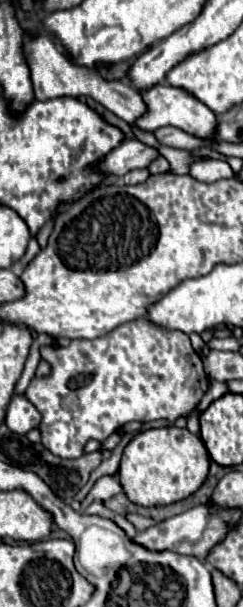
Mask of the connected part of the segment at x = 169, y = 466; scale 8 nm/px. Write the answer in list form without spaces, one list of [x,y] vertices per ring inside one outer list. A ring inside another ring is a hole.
[[[172,425],[164,429],[142,431],[126,445],[118,469],[118,481],[126,497],[136,505],[170,505],[198,491],[206,481],[206,475],[209,475],[209,467],[210,455],[200,437],[192,435],[188,429]]]

